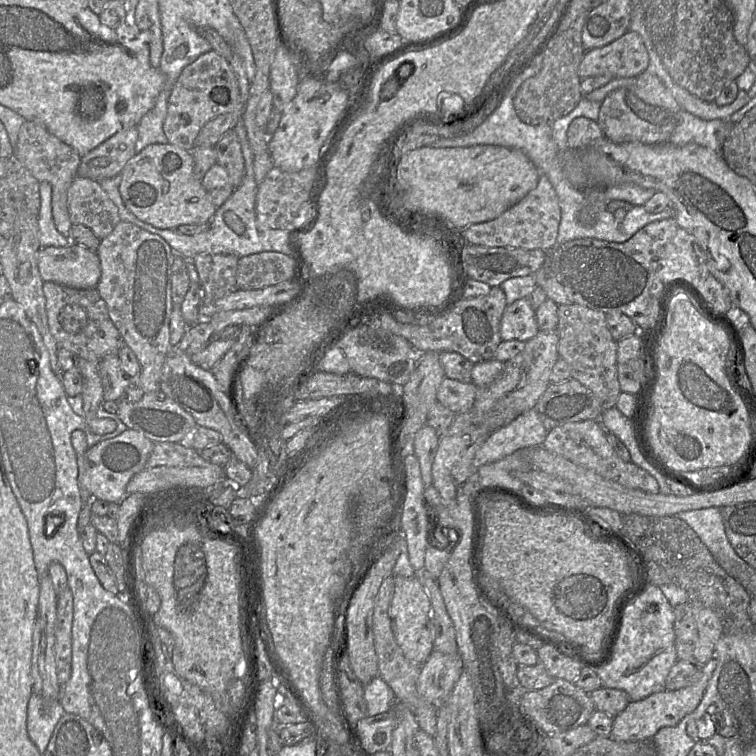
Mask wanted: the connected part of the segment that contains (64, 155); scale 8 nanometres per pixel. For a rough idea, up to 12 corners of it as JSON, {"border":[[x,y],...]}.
{"border":[[24,121],[13,156],[52,186],[57,230],[72,241],[68,189],[81,156]]}

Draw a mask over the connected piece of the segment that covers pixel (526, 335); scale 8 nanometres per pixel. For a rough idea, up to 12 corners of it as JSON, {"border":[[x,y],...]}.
{"border":[[530,297],[507,305],[502,341],[527,342],[539,333]]}

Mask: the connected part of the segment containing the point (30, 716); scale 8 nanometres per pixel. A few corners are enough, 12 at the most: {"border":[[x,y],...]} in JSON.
{"border":[[32,693],[27,732],[42,754],[63,714],[59,700]]}

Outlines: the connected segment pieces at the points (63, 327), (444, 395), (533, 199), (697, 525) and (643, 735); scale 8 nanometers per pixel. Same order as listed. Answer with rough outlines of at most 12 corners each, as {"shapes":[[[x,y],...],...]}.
{"shapes":[[[45,281],[58,349],[88,361],[124,341],[96,289]],[[445,377],[437,401],[455,415],[469,411],[477,387]],[[546,175],[499,217],[461,231],[469,244],[552,250],[561,210]],[[722,508],[676,516],[692,528],[717,562],[753,568],[725,532]],[[717,667],[701,678],[635,702],[613,718],[609,739],[652,739],[676,726],[701,702]]]}

